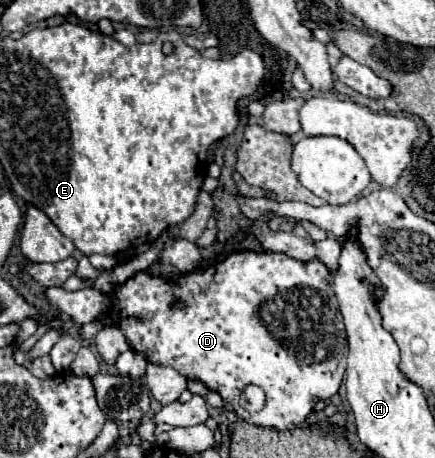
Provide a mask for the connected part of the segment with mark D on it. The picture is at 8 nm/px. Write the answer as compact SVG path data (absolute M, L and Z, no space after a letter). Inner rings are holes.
M237 250L237 252L229 252L225 260L221 262L213 262L207 266L197 266L191 272L181 274L175 280L163 278L163 276L153 276L149 272L137 272L131 278L127 278L127 282L123 282L121 286L117 286L113 292L109 292L109 310L101 312L97 316L97 320L103 326L117 326L125 336L129 346L143 354L147 362L151 364L161 364L161 366L171 366L177 372L181 372L185 378L189 380L201 380L209 390L219 392L223 400L231 402L235 406L235 412L249 424L255 426L267 426L267 428L275 428L275 430L291 430L299 424L303 424L303 420L313 412L313 400L331 400L333 394L337 394L341 380L343 380L343 372L345 372L345 358L347 358L347 336L345 336L345 326L343 326L343 316L339 316L339 304L335 298L335 292L331 288L329 282L329 270L321 260L295 260L283 252L253 252L253 250ZM255 384L259 388L263 388L267 400L265 400L265 408L249 414L247 410L241 408L239 404L239 394L245 386Z

